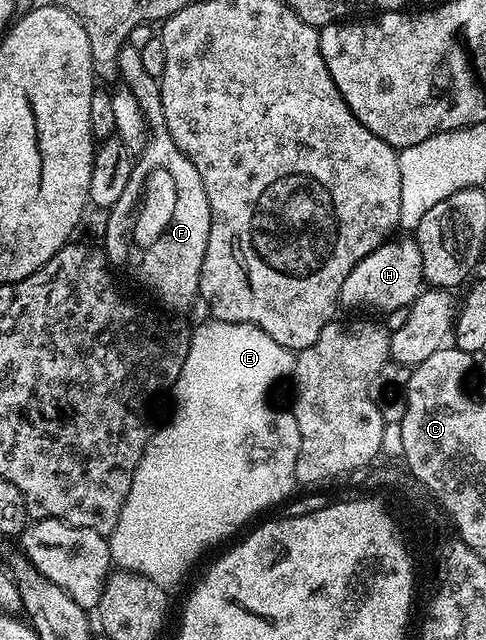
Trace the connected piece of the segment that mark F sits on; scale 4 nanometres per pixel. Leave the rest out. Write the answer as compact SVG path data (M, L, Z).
M126 44L117 59L119 77L134 92L134 98L147 120L149 135L148 143L132 163L130 181L118 204L107 211L108 223L104 226L102 249L117 271L125 270L130 277L137 278L146 289L153 290L158 297L163 298L170 309L184 310L192 301L197 301L200 293L202 260L206 256L206 240L210 240L210 200L206 200L206 188L202 188L202 176L198 176L198 168L194 168L192 161L178 148L166 126L159 79L151 76L143 67L140 50Z

